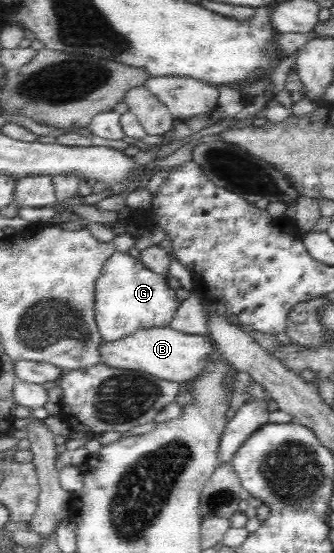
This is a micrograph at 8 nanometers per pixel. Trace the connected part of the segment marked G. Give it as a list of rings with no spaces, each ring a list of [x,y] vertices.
[[[118,248],[101,268],[94,296],[94,318],[102,343],[121,340],[139,329],[169,328],[181,306],[166,276],[153,273],[138,258]]]

